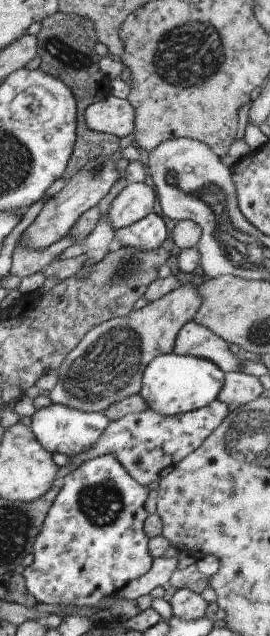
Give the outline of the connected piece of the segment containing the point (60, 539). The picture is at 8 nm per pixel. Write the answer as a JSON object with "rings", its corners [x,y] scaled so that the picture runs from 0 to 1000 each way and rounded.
{"rings":[[[426,714],[337,723],[256,745],[230,761],[237,766],[189,799],[159,838],[133,851],[126,884],[85,903],[104,925],[144,947],[233,954],[359,951],[567,895],[563,846],[541,836],[556,811],[544,803],[556,766],[507,756]]]}

